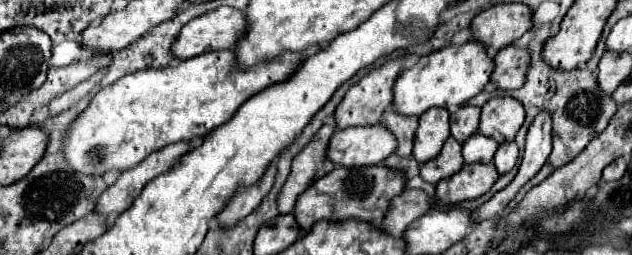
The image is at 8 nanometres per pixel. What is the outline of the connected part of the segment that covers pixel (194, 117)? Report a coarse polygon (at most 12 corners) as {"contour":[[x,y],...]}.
{"contour":[[232,51],[144,69],[68,125],[82,175],[128,171],[224,125],[302,53],[232,71]]}

